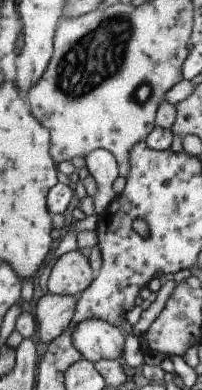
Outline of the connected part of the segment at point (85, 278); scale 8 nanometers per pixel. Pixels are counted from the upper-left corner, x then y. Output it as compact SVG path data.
M80 251L64 253L52 265L46 288L48 294L78 295L95 279L95 273Z

